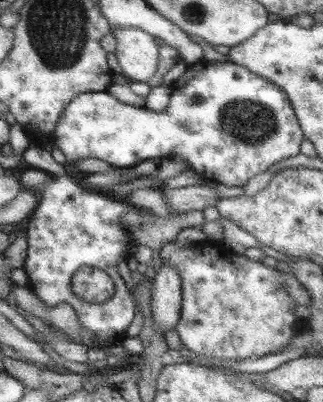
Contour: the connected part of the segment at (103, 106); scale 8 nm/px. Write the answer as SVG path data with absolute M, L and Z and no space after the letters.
M204 58L199 59L194 63L185 64L185 70L181 76L179 76L171 86L171 92L169 102L164 109L160 111L152 111L145 107L133 106L132 104L125 104L119 102L116 98L113 98L107 91L103 92L82 92L81 94L74 96L61 111L57 125L53 129L54 144L61 153L65 156L66 163L73 163L77 160L85 158L95 158L100 161L104 161L111 166L117 168L131 168L143 160L148 159L164 159L170 156L182 158L189 169L196 173L199 178L204 179L207 182L215 182L223 184L224 187L241 187L244 184L253 179L257 174L261 174L268 170L281 160L289 157L296 156L299 153L300 143L304 140L302 130L297 123L296 116L294 115L291 103L285 93L272 82L269 82L265 77L257 76L254 72L247 70L247 68L234 62L223 62L223 64L207 64L207 60Z

